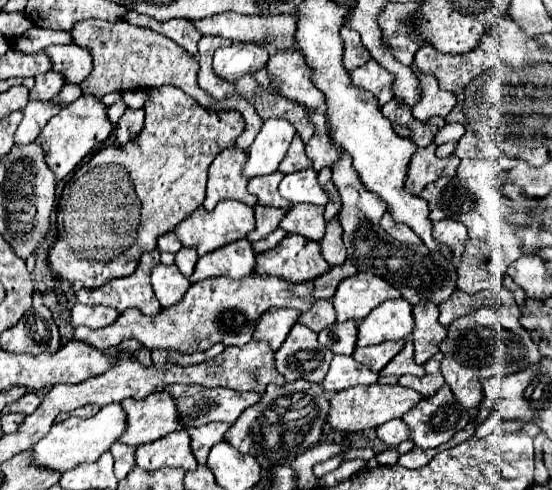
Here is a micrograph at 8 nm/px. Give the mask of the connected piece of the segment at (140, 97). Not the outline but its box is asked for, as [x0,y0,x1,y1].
[121,91,148,109]

